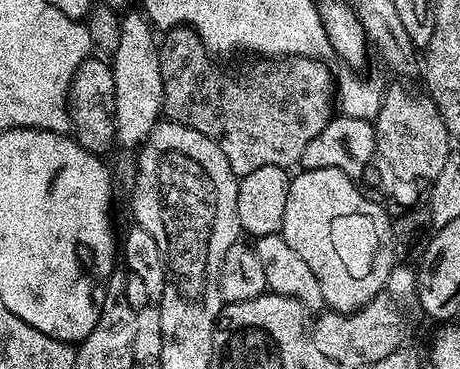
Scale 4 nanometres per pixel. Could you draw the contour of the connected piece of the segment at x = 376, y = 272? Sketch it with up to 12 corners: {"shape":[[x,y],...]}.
{"shape":[[332,169],[290,180],[280,234],[324,304],[369,303],[396,265],[391,216]]}

